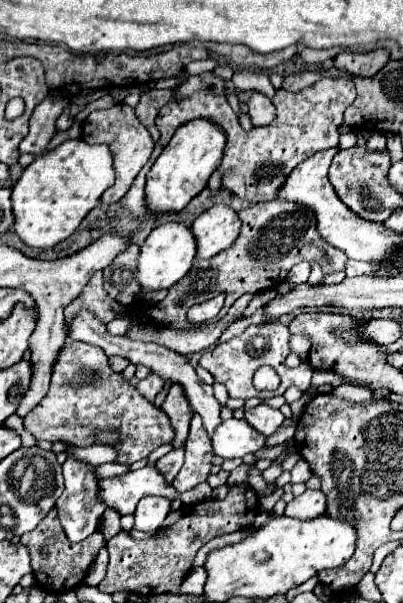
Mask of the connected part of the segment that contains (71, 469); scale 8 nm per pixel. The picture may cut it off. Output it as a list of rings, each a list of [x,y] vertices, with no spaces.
[[[69,455],[69,459],[63,463],[63,477],[65,477],[65,491],[57,499],[55,507],[59,511],[59,521],[61,521],[61,527],[67,535],[67,539],[77,543],[77,541],[83,541],[85,537],[89,537],[91,533],[95,533],[99,529],[101,515],[107,507],[99,505],[99,501],[95,501],[95,493],[97,493],[99,487],[97,487],[97,477],[93,475],[91,465],[81,463],[81,461],[77,461]]]

